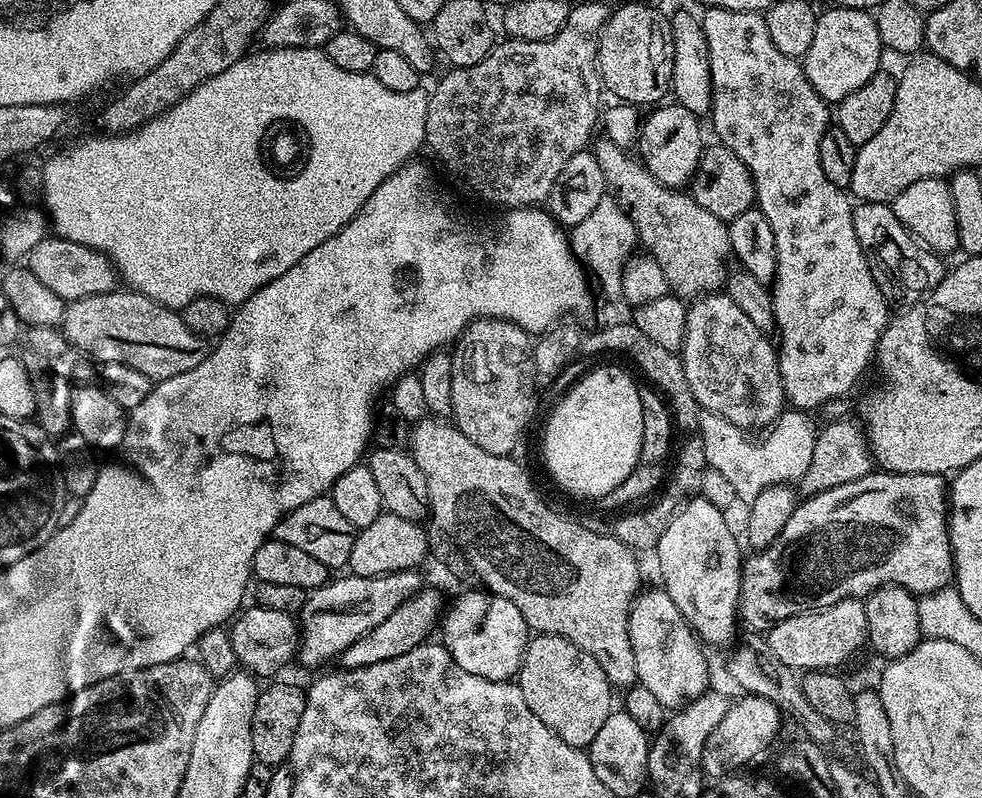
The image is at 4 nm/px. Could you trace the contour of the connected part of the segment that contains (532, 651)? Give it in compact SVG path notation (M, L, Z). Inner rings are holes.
M536 634L529 639L518 683L526 706L530 706L562 742L570 742L575 748L587 749L614 710L614 686L606 678L602 666L598 666L586 650L561 636Z

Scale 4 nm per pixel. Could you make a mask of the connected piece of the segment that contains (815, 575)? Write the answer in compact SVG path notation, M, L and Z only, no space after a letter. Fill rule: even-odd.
M872 470L867 476L856 481L846 482L845 485L834 486L825 492L818 493L801 499L796 505L794 514L790 514L790 522L782 526L782 534L774 538L774 542L767 548L762 548L751 553L752 557L743 561L740 569L740 615L739 619L749 624L752 630L764 630L773 622L783 620L786 616L793 616L801 610L825 608L834 606L834 602L842 602L846 598L867 598L874 590L887 584L897 584L898 587L915 594L917 597L925 596L927 592L942 590L949 587L954 580L952 567L952 547L948 537L948 493L946 480L943 475L934 474L898 474L883 470Z

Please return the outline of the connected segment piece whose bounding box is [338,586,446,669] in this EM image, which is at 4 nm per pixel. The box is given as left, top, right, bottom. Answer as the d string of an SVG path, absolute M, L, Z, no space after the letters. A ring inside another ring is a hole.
M428 586L421 587L420 591L413 594L402 606L398 606L398 610L394 610L394 614L390 614L390 618L378 622L378 626L374 626L374 630L370 630L362 638L350 642L350 646L346 646L346 650L338 657L339 667L345 669L370 666L374 662L386 662L390 658L398 658L398 654L406 654L406 650L414 650L431 637L428 636L431 632L437 631L445 608L446 600L440 597L438 589L428 588Z

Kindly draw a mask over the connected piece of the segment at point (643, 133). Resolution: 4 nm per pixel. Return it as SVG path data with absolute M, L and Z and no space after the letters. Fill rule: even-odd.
M675 102L661 103L649 112L652 113L649 116L647 113L640 125L639 159L660 184L667 188L683 189L700 165L700 155L706 147L706 139L700 133L701 121L690 110L686 110L686 106Z

